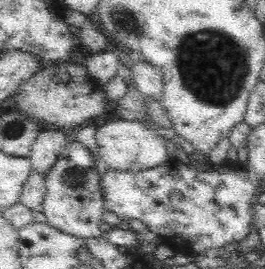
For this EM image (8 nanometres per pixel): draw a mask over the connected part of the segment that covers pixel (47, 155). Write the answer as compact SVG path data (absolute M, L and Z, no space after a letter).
M42 131L34 141L29 159L34 171L44 178L47 172L56 164L60 153L68 143L64 131Z

